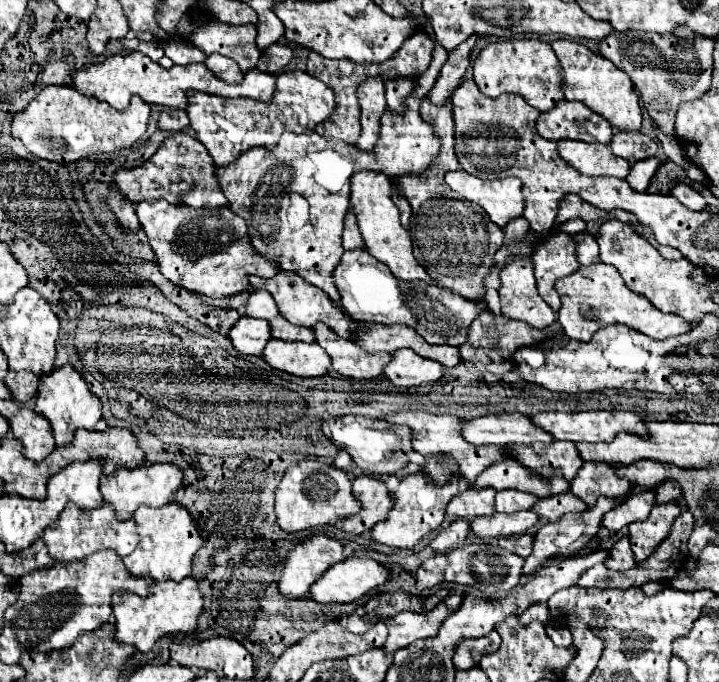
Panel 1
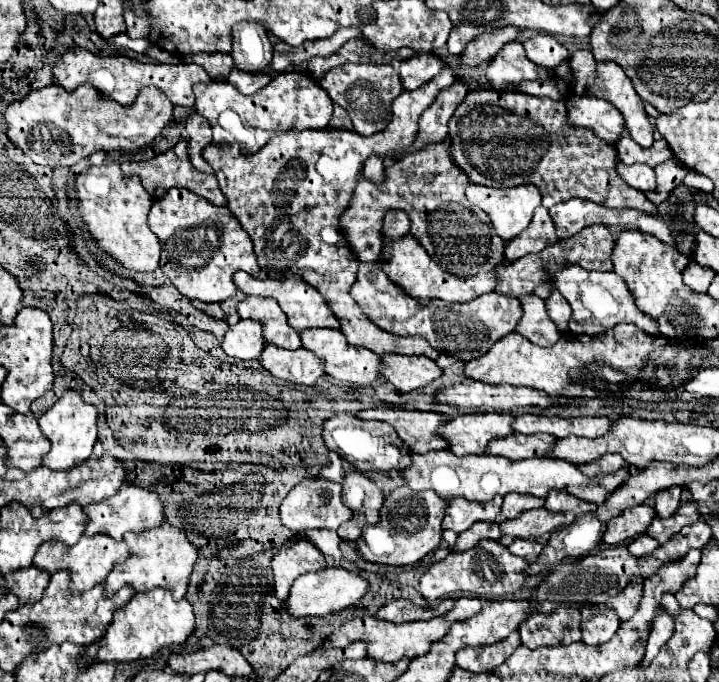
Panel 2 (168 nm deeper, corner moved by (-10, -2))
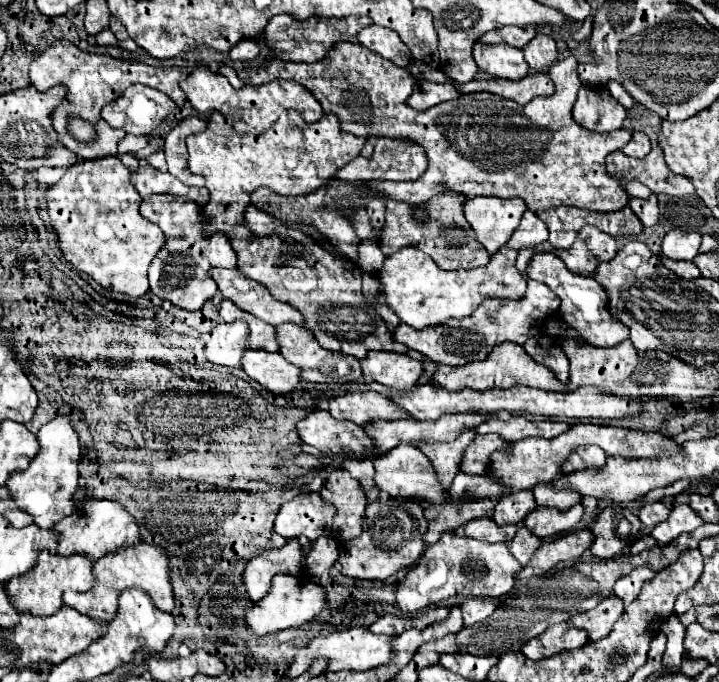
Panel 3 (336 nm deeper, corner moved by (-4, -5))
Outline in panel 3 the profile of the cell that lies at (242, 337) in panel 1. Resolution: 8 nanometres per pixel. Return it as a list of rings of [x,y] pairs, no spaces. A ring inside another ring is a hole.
[[[247,322],[217,324],[211,330],[211,340],[205,344],[205,358],[219,366],[239,366],[247,348],[249,328]]]

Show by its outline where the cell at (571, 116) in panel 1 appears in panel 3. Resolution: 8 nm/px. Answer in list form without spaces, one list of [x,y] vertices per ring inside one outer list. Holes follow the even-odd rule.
[[[581,86],[573,106],[573,120],[593,132],[613,132],[623,128],[627,110],[605,90]]]

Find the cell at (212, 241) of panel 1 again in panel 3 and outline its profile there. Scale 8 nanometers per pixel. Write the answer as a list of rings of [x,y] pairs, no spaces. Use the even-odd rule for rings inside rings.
[[[167,194],[143,198],[141,216],[157,224],[167,238],[165,248],[153,260],[153,266],[149,266],[151,292],[157,298],[169,300],[183,310],[199,310],[207,300],[213,298],[217,290],[215,282],[209,276],[209,268],[237,268],[237,254],[233,252],[229,240],[223,234],[203,238],[201,228],[205,224],[205,218],[199,214],[199,206],[189,198]]]

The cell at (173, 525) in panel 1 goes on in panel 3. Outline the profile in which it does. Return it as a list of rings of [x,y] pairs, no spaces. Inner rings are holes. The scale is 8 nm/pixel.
[[[139,542],[137,546],[131,546],[131,548],[119,548],[117,554],[109,554],[101,560],[97,560],[93,564],[93,576],[95,576],[95,586],[85,592],[85,594],[79,594],[79,592],[71,592],[67,590],[63,594],[63,604],[65,606],[71,606],[75,608],[77,612],[93,618],[95,622],[99,622],[101,626],[109,626],[115,618],[115,610],[117,610],[117,600],[119,600],[119,594],[125,590],[125,588],[131,588],[131,586],[137,586],[137,588],[143,588],[153,604],[159,608],[159,610],[165,610],[165,612],[171,612],[173,606],[175,606],[175,600],[173,600],[173,588],[171,588],[171,574],[169,574],[169,562],[167,562],[167,554],[157,548],[157,546],[151,546],[151,544],[143,544]]]

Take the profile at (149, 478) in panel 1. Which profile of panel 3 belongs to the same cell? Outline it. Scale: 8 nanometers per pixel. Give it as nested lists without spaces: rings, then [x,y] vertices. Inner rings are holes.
[[[91,500],[89,506],[83,510],[75,510],[71,516],[63,518],[53,526],[57,534],[61,534],[57,542],[59,556],[73,556],[73,554],[87,554],[91,562],[117,552],[117,548],[129,548],[139,542],[139,526],[135,524],[133,516],[119,504],[111,500]]]

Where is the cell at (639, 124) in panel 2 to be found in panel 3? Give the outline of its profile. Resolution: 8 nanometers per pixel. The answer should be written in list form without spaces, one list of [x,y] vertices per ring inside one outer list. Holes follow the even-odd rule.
[[[633,132],[633,138],[627,142],[627,146],[621,148],[621,152],[631,158],[645,158],[649,150],[651,150],[651,142],[643,132]]]

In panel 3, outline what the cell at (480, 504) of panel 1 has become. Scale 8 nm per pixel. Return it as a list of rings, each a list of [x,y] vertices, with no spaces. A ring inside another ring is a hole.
[[[489,498],[471,500],[463,504],[429,504],[425,506],[425,518],[429,522],[425,532],[425,544],[435,544],[443,532],[457,530],[479,516],[491,516],[493,502]]]

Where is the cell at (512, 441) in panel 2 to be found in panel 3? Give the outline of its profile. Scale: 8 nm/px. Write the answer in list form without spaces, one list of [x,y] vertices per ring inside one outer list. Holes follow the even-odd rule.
[[[487,434],[487,436],[475,438],[465,448],[459,470],[467,472],[467,474],[483,474],[487,470],[487,466],[489,466],[491,452],[495,452],[499,448],[505,448],[505,446],[507,446],[507,442],[497,434]]]

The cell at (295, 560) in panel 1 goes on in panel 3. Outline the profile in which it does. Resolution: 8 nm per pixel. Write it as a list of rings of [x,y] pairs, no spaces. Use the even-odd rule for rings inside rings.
[[[289,540],[283,548],[269,550],[251,558],[243,570],[243,584],[247,588],[249,600],[259,602],[269,592],[269,584],[275,574],[299,574],[301,568],[301,546],[297,540]]]

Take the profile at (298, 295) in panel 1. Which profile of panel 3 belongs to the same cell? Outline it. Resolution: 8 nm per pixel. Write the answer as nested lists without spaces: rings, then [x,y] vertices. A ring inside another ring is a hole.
[[[213,268],[209,272],[209,276],[217,282],[217,288],[221,290],[223,298],[231,300],[235,306],[261,318],[263,322],[267,322],[271,326],[279,326],[285,322],[303,326],[301,312],[297,314],[297,310],[291,308],[289,304],[277,302],[265,286],[261,286],[259,282],[255,282],[251,278],[245,278],[239,270]]]

